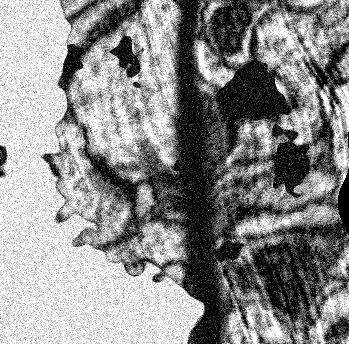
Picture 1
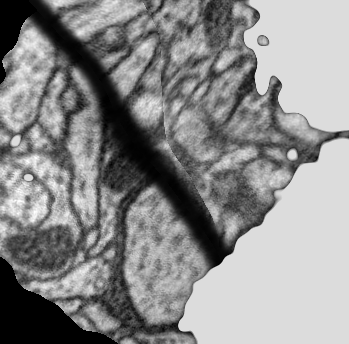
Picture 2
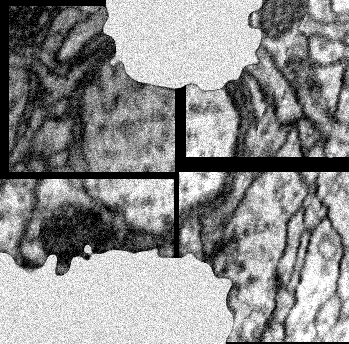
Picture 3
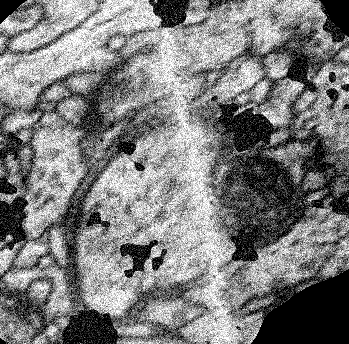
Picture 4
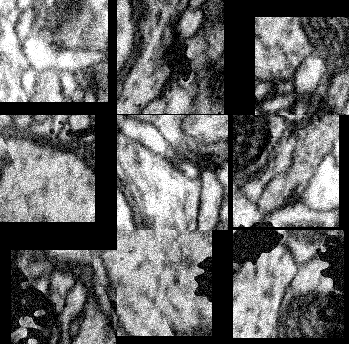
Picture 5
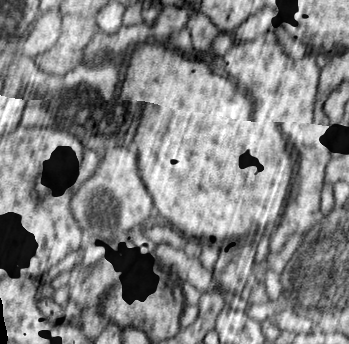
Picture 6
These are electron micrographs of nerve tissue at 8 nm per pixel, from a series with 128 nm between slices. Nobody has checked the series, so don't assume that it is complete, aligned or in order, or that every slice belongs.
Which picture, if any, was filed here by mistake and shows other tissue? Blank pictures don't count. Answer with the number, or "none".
none

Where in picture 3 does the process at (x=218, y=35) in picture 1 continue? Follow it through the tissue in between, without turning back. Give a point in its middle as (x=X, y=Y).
(x=283, y=6)

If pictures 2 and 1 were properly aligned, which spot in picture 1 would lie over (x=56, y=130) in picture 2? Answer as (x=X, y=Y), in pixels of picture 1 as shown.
(x=310, y=113)

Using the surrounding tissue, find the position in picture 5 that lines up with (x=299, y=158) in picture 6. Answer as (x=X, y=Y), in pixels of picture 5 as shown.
(x=158, y=36)

